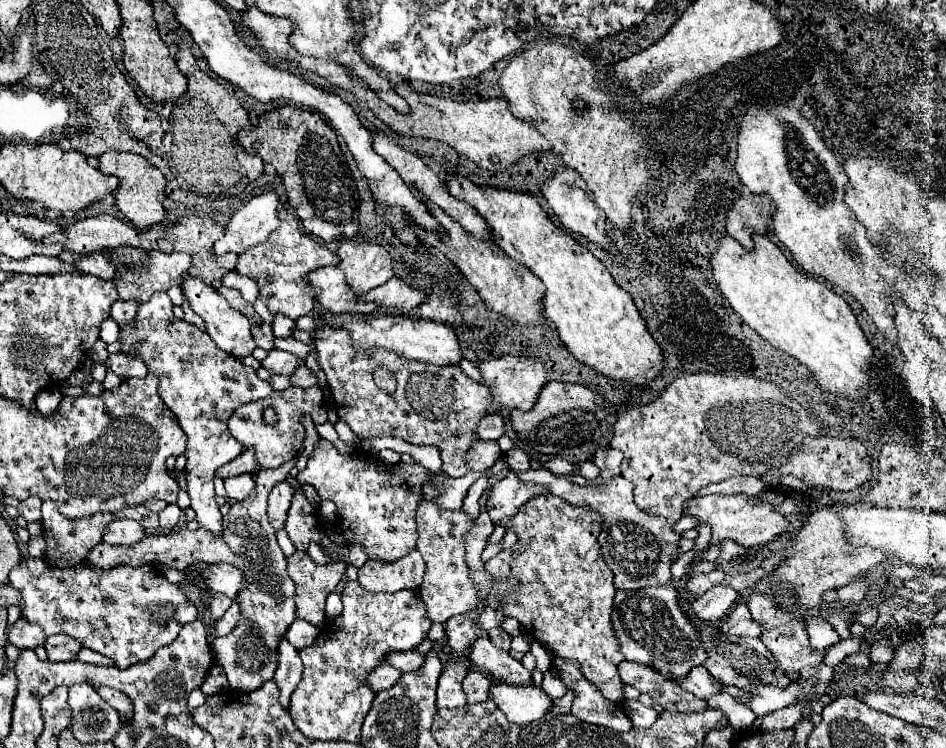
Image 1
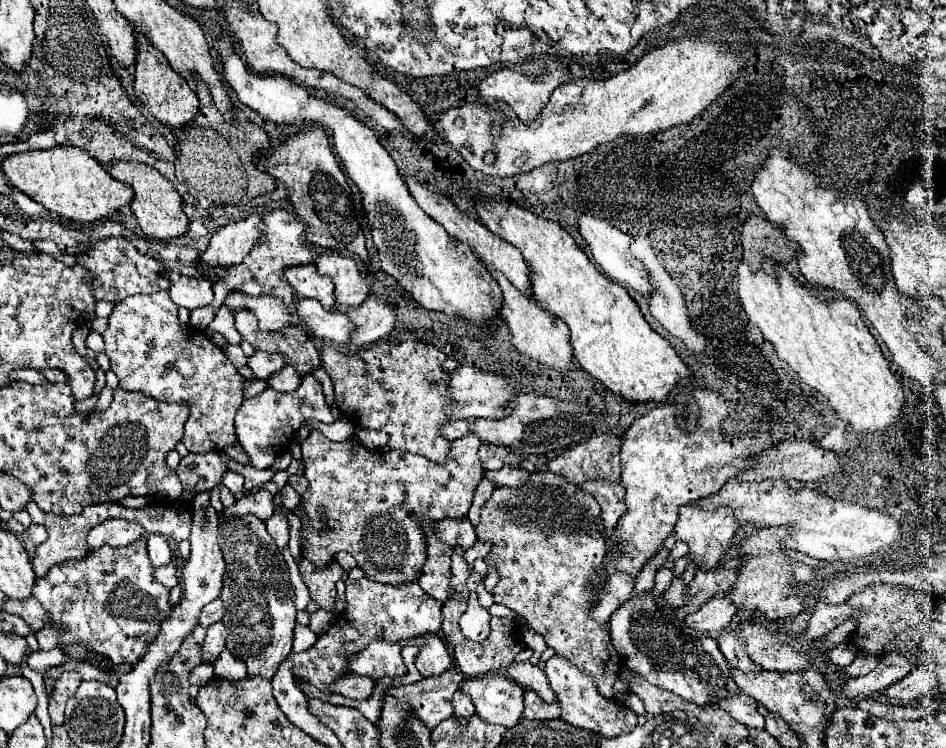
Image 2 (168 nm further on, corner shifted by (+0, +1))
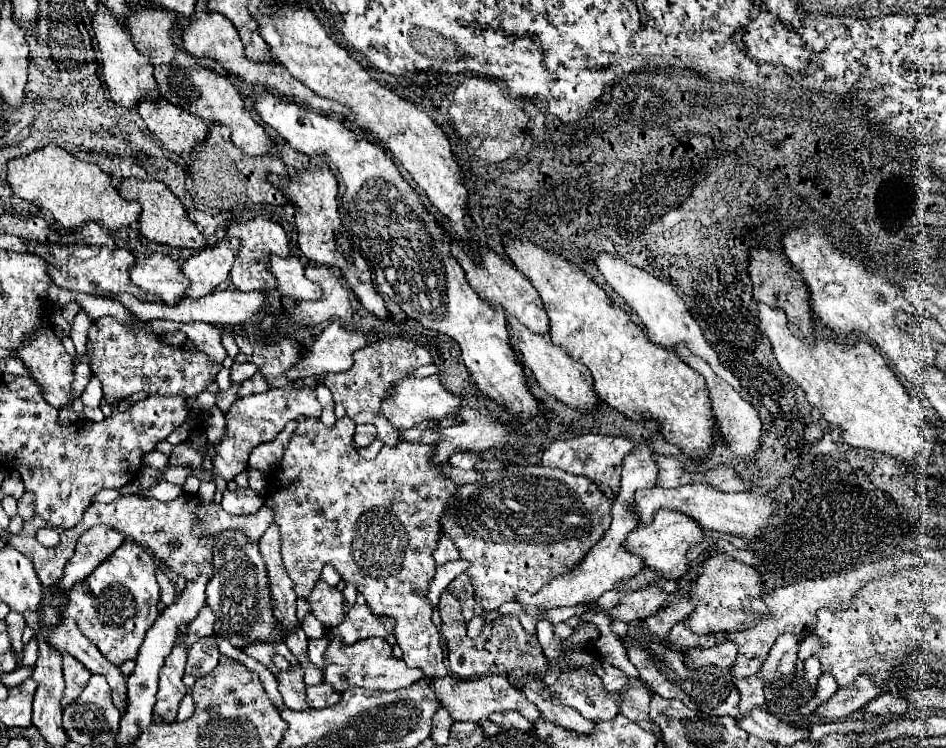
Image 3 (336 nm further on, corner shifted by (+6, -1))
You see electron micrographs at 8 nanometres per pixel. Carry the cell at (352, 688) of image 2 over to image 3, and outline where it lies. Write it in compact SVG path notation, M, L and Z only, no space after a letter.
M320 683L320 685L314 685L314 687L306 687L306 695L308 695L308 705L314 707L314 709L330 707L330 705L338 703L338 699L340 699L340 693L334 691L334 687L330 687L326 683Z

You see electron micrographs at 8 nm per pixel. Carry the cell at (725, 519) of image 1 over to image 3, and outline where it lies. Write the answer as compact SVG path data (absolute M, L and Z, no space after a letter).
M660 509L660 511L656 511L650 525L638 525L628 535L626 547L630 547L630 551L642 555L646 561L646 567L656 569L664 579L680 579L690 569L688 551L692 547L700 545L702 541L704 541L704 529L692 517L686 517L684 513Z

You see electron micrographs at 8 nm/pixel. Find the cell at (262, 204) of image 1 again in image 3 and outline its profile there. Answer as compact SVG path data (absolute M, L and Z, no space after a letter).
M226 237L218 241L214 247L200 249L182 265L182 273L192 281L186 291L186 297L198 299L208 295L214 287L224 283L234 267L238 257L240 241L236 237Z

